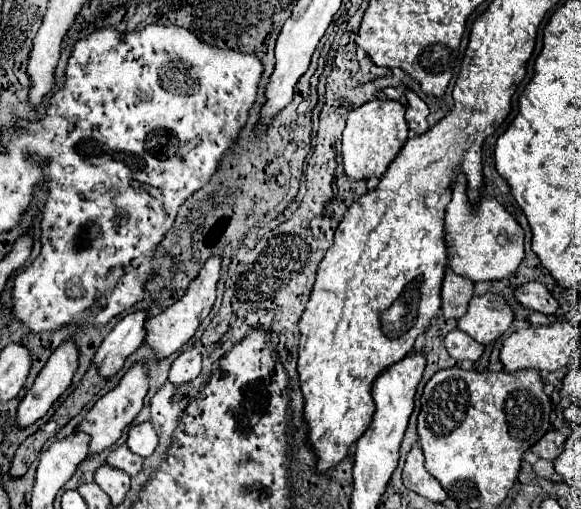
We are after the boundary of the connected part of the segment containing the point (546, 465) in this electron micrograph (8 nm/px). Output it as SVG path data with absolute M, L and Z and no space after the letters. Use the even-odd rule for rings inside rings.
M539 458L539 460L533 464L533 470L537 472L539 478L547 478L547 480L555 480L555 482L561 482L561 480L563 480L563 478L555 472L551 460L543 460L543 458Z

